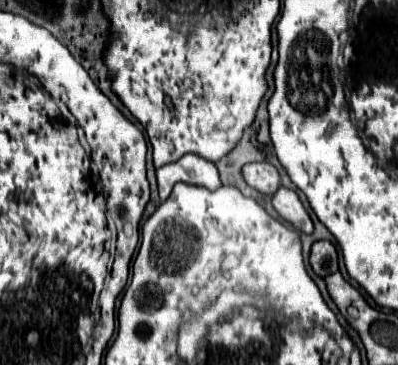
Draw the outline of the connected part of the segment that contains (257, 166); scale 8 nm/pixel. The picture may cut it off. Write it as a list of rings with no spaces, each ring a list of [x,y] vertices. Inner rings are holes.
[[[249,163],[243,167],[245,181],[261,193],[273,195],[281,185],[281,175],[271,163]]]

